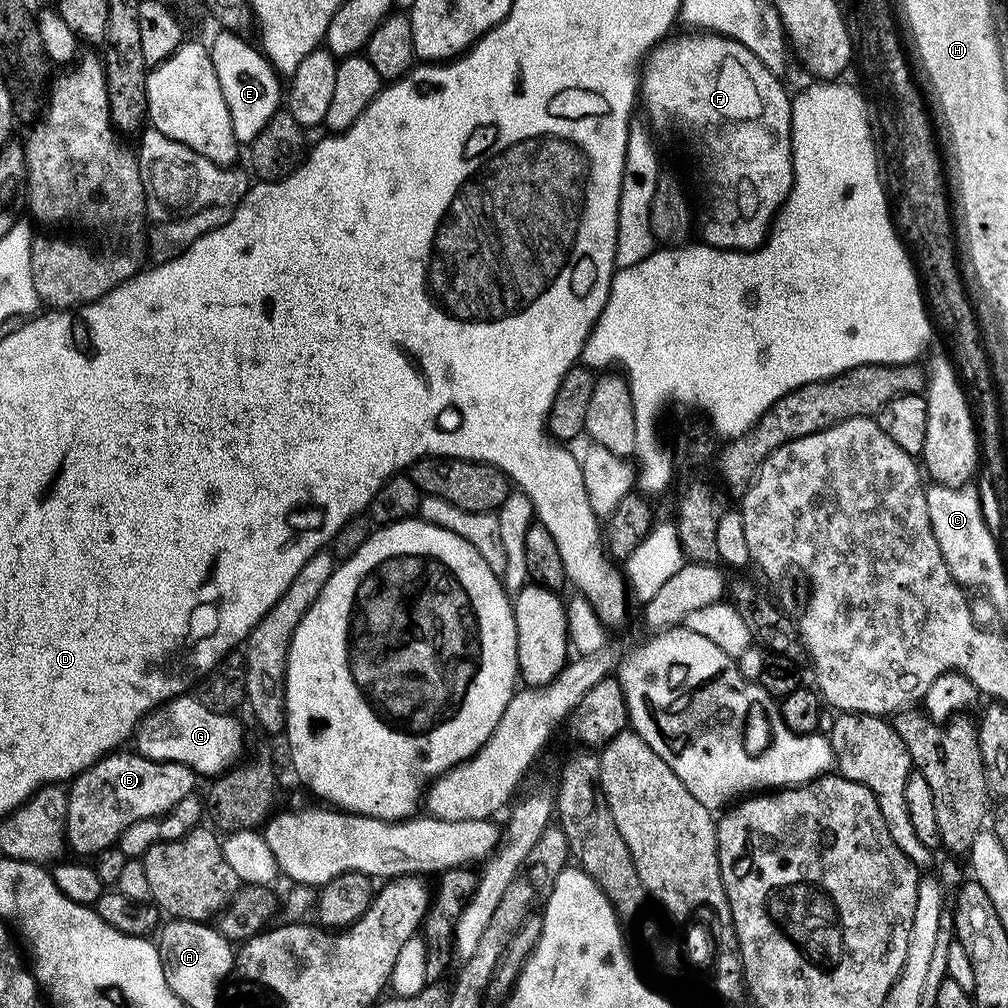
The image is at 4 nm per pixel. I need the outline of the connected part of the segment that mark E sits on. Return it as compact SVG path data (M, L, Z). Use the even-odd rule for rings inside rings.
M220 30L217 33L217 36L210 40L214 74L218 74L218 86L222 90L222 98L226 98L226 110L230 110L230 122L234 126L236 139L241 145L247 146L251 140L261 139L266 122L270 122L275 112L281 111L282 80L267 56L253 41L252 45L250 41L243 40L244 36L239 31Z

